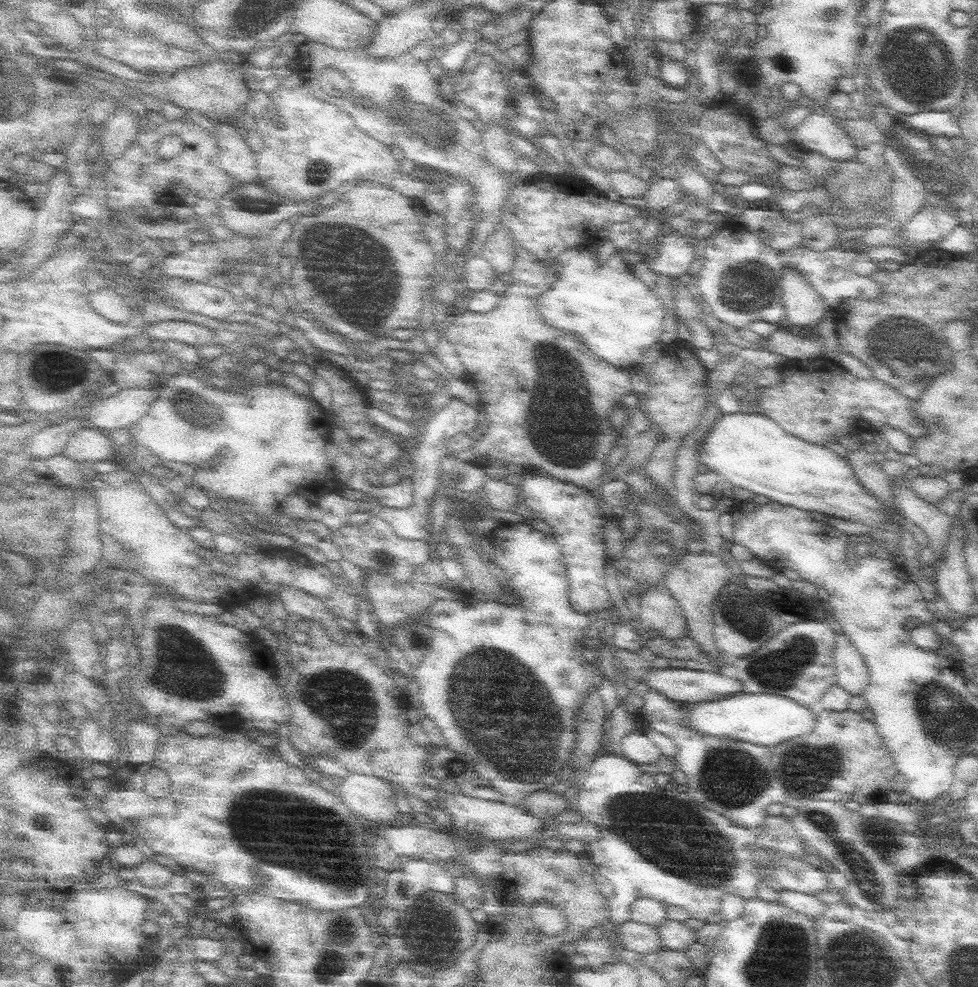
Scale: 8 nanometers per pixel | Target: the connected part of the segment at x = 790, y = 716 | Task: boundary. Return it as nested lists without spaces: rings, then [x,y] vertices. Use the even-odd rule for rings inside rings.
[[[742,692],[722,700],[701,702],[700,704],[685,703],[685,705],[687,706],[687,710],[685,710],[687,721],[702,733],[730,737],[770,749],[790,738],[812,734],[816,724],[816,708],[801,705],[796,700],[780,696],[780,694]]]

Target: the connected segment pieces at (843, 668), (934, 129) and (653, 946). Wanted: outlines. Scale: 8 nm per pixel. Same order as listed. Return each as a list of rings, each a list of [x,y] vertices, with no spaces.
[[[844,631],[837,634],[834,652],[837,683],[852,695],[863,694],[870,678],[870,670],[858,651]]]
[[[950,111],[946,112],[920,112],[907,117],[905,123],[911,131],[915,129],[930,137],[944,135],[948,138],[961,135],[961,128],[957,116],[953,116]]]
[[[631,918],[614,930],[626,950],[638,952],[641,956],[658,952],[663,948],[659,930],[648,924],[634,922]]]

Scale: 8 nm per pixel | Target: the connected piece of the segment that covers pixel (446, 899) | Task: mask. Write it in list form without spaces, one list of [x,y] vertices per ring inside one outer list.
[[[425,892],[412,906],[405,910],[398,924],[398,936],[404,942],[397,953],[403,960],[421,963],[429,971],[440,969],[440,966],[444,969],[452,966],[460,954],[476,942],[479,924],[454,893]]]

